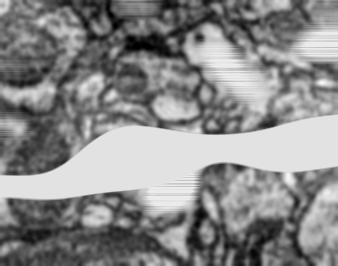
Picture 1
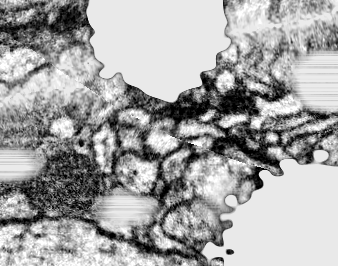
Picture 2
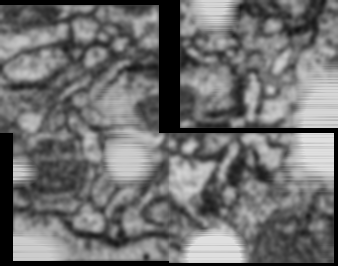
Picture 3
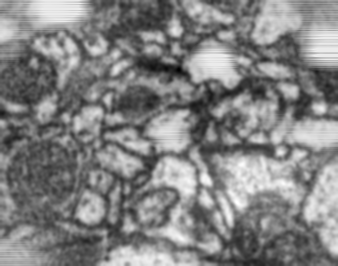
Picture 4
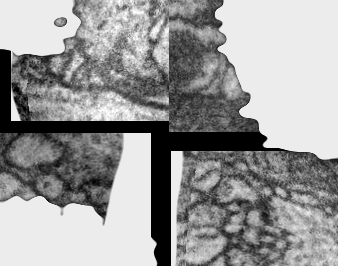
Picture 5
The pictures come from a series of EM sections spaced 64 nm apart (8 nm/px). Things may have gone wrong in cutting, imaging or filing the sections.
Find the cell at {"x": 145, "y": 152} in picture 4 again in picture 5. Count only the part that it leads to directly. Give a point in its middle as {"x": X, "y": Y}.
{"x": 116, "y": 26}

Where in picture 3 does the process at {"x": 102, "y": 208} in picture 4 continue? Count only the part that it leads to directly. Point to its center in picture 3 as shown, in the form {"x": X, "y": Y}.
{"x": 88, "y": 220}

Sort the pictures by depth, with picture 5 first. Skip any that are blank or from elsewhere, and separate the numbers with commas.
5, 1, 4, 2, 3

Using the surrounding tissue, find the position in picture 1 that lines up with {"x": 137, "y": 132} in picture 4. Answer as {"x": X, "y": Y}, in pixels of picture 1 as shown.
{"x": 136, "y": 107}

